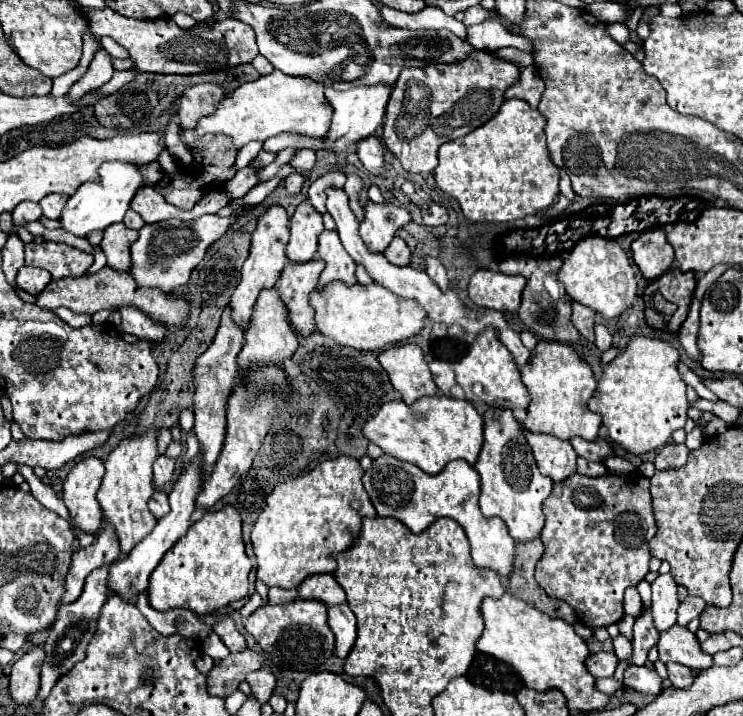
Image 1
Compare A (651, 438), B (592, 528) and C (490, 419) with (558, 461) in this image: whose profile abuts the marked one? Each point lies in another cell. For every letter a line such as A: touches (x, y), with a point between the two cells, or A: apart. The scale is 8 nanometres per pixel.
A: apart
B: touches (565, 478)
C: touches (533, 456)

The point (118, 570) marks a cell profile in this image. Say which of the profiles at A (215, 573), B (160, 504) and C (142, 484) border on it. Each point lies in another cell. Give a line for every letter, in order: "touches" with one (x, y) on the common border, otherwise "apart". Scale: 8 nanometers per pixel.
A: touches (165, 554)
B: touches (169, 509)
C: touches (141, 539)

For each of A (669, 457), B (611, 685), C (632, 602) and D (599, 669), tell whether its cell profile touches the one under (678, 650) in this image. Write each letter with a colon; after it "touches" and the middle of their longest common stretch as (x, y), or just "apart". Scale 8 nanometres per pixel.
A: apart
B: apart
C: apart
D: apart

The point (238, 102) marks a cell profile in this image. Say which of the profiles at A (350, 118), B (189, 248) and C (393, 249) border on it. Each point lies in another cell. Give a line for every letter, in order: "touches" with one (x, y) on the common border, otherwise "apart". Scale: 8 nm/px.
A: touches (330, 107)
B: apart
C: apart

